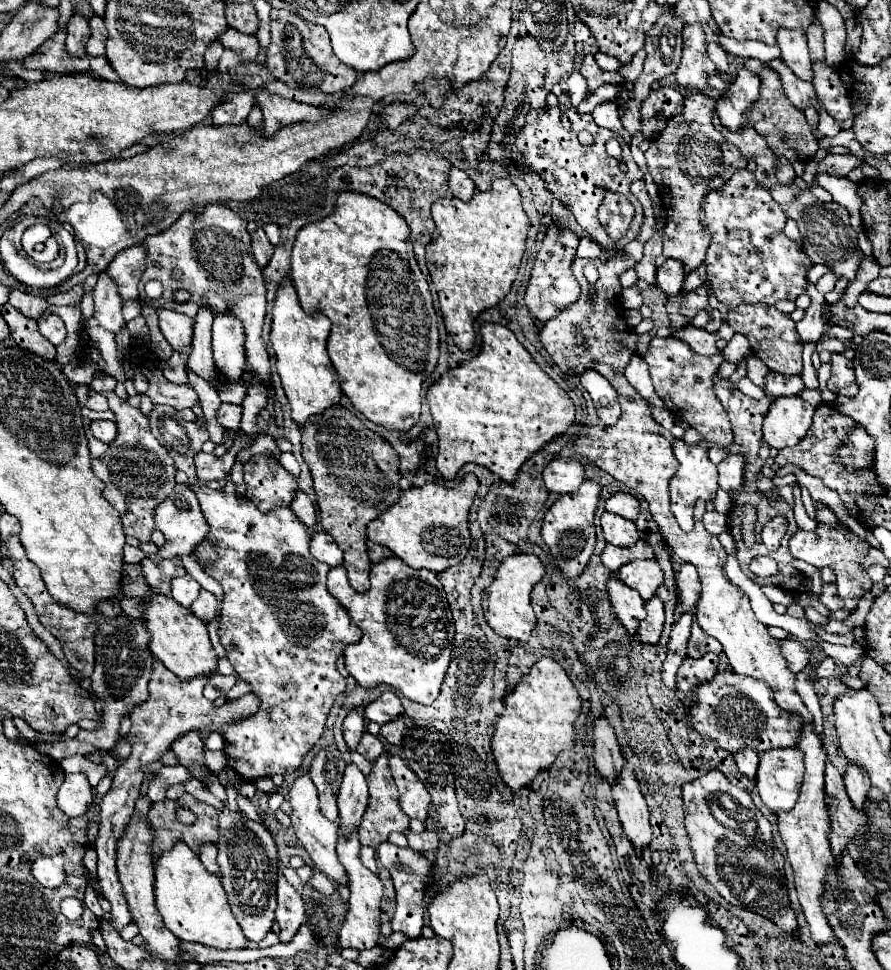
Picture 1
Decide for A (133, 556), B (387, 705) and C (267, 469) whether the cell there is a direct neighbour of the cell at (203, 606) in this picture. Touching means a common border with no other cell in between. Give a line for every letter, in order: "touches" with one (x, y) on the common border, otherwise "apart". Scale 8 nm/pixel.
A: apart
B: apart
C: apart

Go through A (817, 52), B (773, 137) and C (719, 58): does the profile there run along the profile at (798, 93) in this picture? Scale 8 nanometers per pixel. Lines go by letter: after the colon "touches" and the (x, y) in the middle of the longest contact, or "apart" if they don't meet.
A: apart
B: touches (784, 90)
C: apart

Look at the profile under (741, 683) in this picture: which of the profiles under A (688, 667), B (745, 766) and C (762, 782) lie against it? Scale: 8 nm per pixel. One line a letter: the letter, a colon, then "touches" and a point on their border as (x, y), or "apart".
A: touches (700, 684)
B: touches (746, 748)
C: touches (777, 748)

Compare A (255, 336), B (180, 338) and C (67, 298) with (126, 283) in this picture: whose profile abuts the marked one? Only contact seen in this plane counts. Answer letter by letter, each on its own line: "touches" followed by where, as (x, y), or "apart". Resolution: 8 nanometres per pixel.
A: touches (143, 270)
B: apart
C: apart

